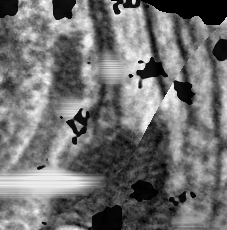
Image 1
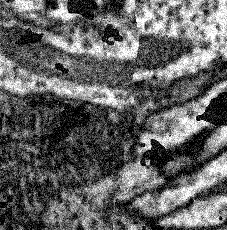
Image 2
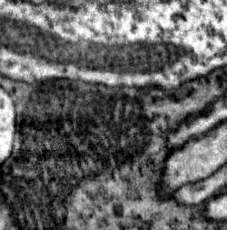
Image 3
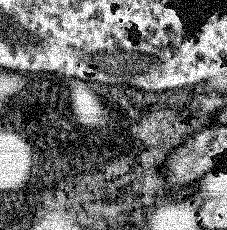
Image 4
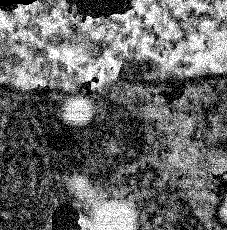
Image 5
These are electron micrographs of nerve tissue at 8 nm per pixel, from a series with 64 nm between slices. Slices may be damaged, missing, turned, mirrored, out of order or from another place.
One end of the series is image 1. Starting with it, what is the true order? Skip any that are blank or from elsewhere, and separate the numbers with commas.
1, 2, 3, 4, 5

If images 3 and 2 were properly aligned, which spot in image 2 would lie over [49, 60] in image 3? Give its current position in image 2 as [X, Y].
[38, 69]

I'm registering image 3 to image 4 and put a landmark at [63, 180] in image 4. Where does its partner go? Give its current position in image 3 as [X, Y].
[84, 180]

